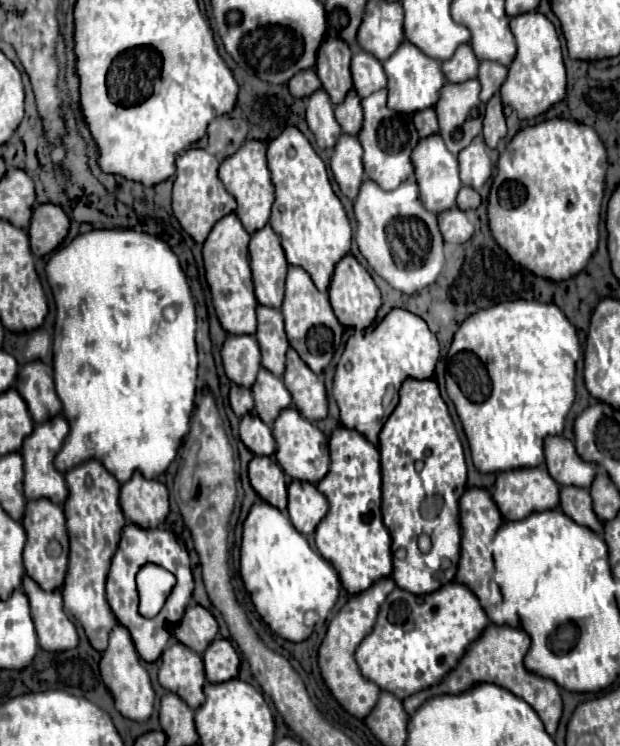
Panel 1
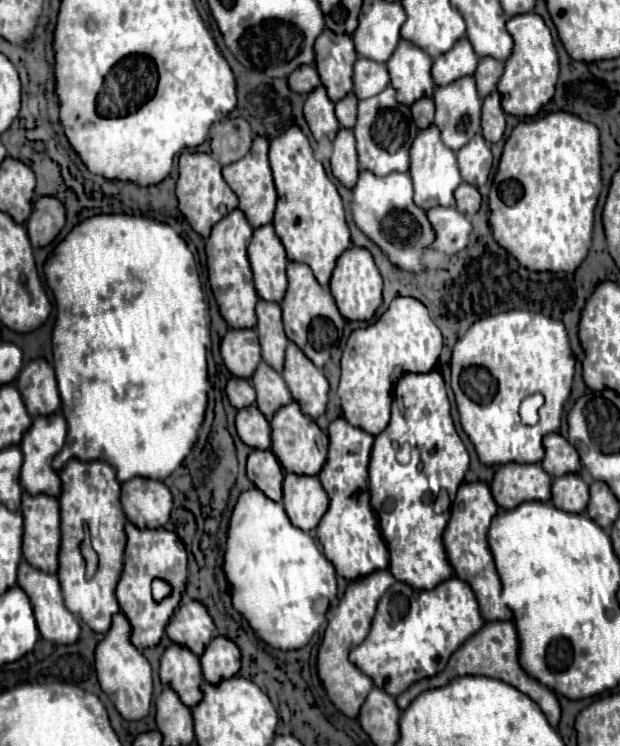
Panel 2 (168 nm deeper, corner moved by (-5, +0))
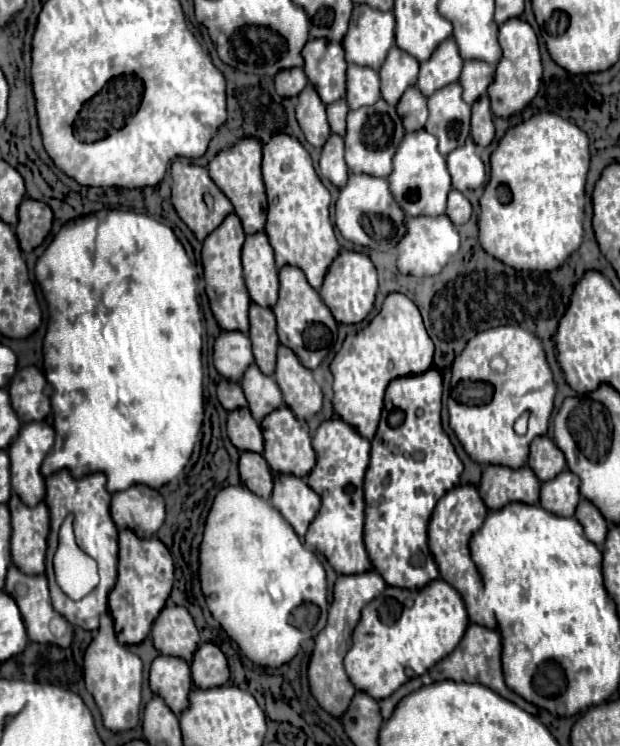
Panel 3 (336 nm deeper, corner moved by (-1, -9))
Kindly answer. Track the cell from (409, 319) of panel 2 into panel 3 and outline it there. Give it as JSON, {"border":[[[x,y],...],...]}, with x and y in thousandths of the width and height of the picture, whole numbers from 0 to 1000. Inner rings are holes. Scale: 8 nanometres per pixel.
{"border":[[[627,393],[615,417],[592,438],[563,449],[534,484],[537,548],[573,572],[589,588],[602,588],[618,546],[618,527],[627,511],[650,503],[685,500],[698,487],[698,457],[692,454],[673,409],[650,393]]]}

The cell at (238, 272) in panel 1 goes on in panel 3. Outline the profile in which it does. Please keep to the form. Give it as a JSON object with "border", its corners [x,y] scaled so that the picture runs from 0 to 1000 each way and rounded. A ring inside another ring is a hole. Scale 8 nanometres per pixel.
{"border":[[[369,286],[356,304],[350,304],[331,323],[327,323],[327,336],[324,336],[324,350],[327,350],[327,363],[331,363],[331,390],[337,398],[340,417],[353,433],[356,441],[363,444],[389,444],[402,446],[402,428],[398,428],[398,414],[402,414],[402,393],[392,377],[392,363],[389,363],[389,331],[395,323],[395,312],[389,304],[389,296],[379,286]]]}

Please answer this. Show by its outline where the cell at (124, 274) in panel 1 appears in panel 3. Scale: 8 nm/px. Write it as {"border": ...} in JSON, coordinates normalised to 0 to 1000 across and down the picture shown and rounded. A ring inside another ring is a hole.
{"border":[[[169,280],[118,296],[108,296],[95,312],[85,318],[73,339],[60,347],[56,374],[69,387],[76,412],[79,412],[79,436],[69,454],[69,479],[73,479],[73,508],[82,516],[82,548],[89,570],[89,597],[85,605],[73,613],[66,634],[76,639],[89,631],[111,631],[118,642],[127,642],[131,634],[166,634],[173,639],[173,658],[198,658],[211,650],[237,650],[247,655],[263,653],[282,642],[302,623],[315,591],[327,567],[327,489],[326,418],[318,406],[318,366],[315,358],[276,304],[256,299],[253,294],[234,286]]]}

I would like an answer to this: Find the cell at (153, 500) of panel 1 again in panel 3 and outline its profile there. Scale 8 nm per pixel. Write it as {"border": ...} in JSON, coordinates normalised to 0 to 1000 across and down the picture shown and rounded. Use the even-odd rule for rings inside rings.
{"border":[[[215,650],[182,661],[179,693],[192,709],[211,709],[221,720],[247,720],[266,698],[266,672],[256,658]]]}

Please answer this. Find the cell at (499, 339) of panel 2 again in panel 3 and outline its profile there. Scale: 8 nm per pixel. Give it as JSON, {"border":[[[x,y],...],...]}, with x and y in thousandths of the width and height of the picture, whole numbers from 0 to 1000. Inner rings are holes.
{"border":[[[815,436],[769,446],[729,489],[727,519],[727,538],[721,540],[724,570],[753,610],[776,623],[802,621],[818,626],[844,626],[850,621],[856,591],[882,580],[892,551],[895,513],[873,457],[834,436]],[[798,476],[808,476],[818,484],[818,495],[811,500],[798,500],[789,492],[789,484]],[[731,508],[737,508],[737,513],[731,513]],[[744,508],[776,508],[782,513]],[[782,540],[792,546],[779,546]],[[847,551],[853,551],[853,575],[847,583],[834,583],[827,578],[827,567]]]}

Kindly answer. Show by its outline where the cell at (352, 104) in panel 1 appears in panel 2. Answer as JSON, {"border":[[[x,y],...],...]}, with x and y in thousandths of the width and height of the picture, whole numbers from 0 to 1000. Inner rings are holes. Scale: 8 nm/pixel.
{"border":[[[563,123],[550,137],[540,139],[540,153],[544,153],[544,161],[553,172],[569,172],[573,164],[576,164],[576,129],[569,123]]]}

